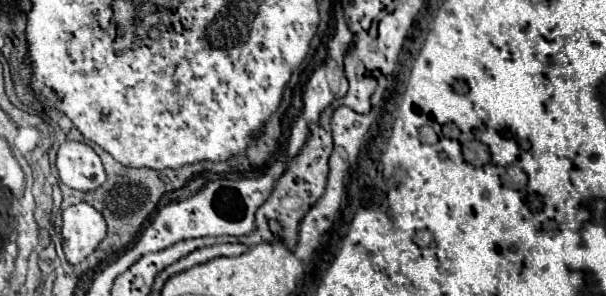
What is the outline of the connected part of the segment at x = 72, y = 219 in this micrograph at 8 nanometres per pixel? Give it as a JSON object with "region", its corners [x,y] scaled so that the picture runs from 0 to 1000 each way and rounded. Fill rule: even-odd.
{"region":[[[122,689],[102,716],[102,838],[116,892],[142,878],[175,797],[168,723],[149,689]]]}

